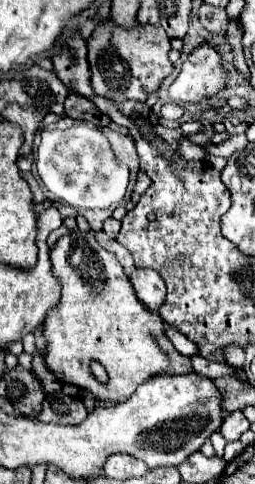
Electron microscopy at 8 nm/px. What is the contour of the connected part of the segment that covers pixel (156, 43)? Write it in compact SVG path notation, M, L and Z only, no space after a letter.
M111 17L103 19L87 39L89 63L91 63L91 85L101 97L123 103L127 99L147 101L147 97L171 75L173 65L167 57L171 45L165 29L155 25L133 25L131 29L113 23Z

